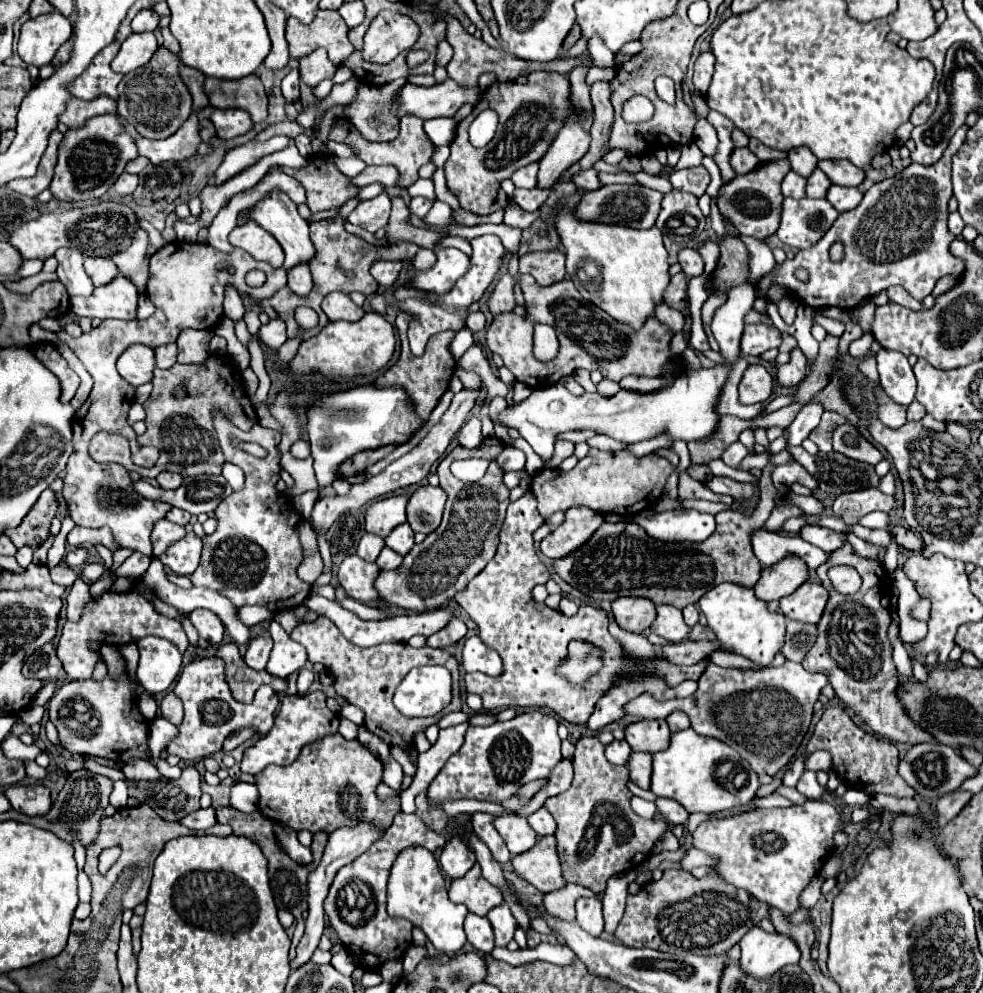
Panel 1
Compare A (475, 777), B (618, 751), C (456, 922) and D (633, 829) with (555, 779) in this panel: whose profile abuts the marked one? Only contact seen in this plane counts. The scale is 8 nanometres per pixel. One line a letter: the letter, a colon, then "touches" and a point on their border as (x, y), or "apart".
A: touches (554, 767)
B: apart
C: apart
D: touches (567, 788)

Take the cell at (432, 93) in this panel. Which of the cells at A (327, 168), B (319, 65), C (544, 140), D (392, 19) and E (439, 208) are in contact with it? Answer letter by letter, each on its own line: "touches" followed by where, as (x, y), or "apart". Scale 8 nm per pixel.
A: apart
B: apart
C: touches (479, 100)
D: apart
E: apart

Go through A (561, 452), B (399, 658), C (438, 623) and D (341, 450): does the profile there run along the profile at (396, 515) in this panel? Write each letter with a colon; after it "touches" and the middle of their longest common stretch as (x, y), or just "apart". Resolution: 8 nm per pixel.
A: apart
B: apart
C: apart
D: apart

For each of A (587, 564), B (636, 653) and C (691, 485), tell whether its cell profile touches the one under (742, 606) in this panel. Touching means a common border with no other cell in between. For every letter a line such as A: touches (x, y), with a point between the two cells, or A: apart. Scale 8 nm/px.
A: touches (719, 584)
B: apart
C: apart

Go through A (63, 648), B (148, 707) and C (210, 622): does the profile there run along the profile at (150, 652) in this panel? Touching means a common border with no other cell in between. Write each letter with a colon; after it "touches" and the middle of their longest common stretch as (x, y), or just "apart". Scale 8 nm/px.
A: touches (162, 638)
B: touches (149, 693)
C: apart

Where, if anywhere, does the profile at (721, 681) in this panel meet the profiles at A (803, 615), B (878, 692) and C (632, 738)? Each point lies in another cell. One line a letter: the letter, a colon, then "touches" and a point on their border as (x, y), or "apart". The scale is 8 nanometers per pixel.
A: apart
B: touches (815, 671)
C: touches (654, 719)

